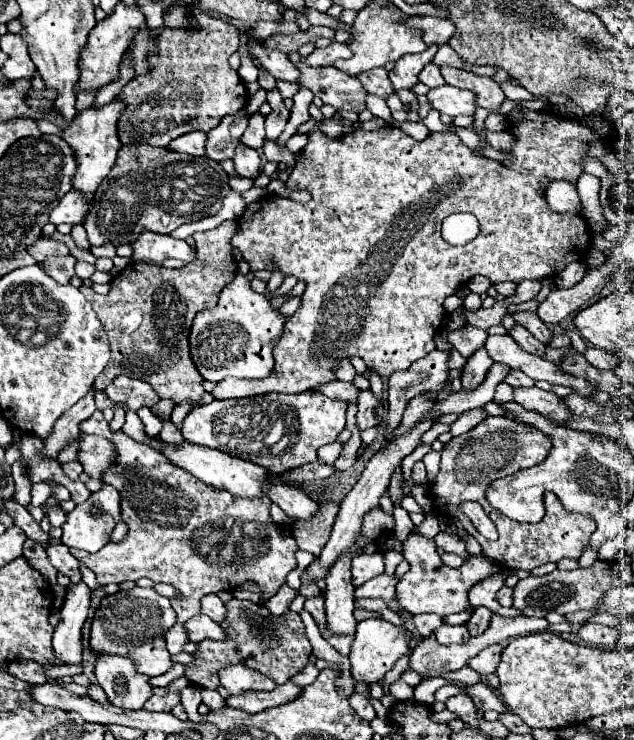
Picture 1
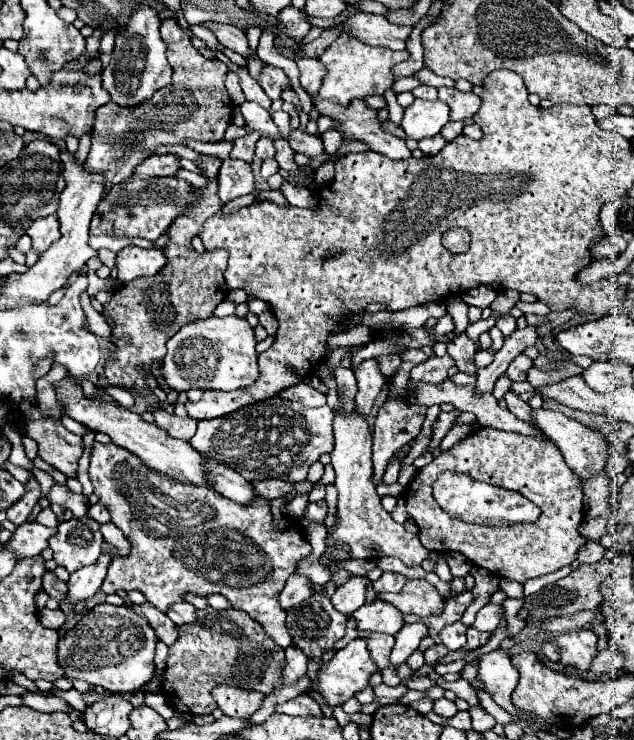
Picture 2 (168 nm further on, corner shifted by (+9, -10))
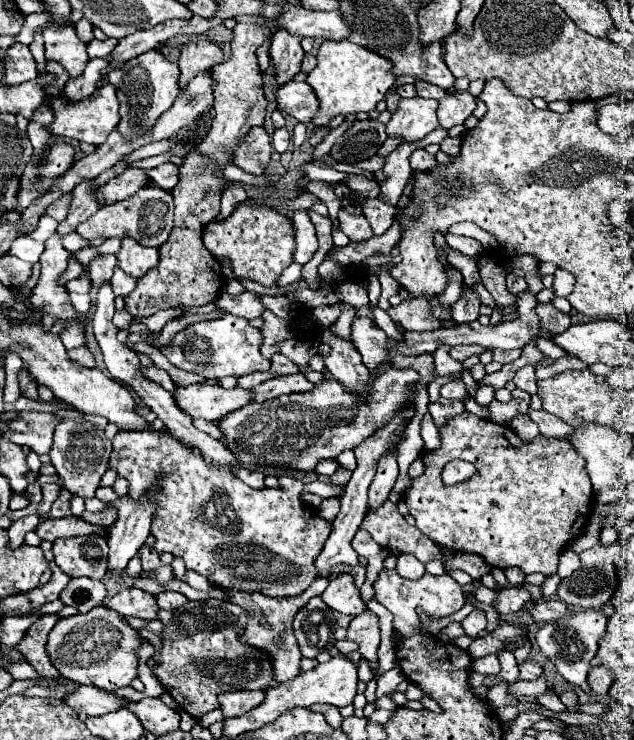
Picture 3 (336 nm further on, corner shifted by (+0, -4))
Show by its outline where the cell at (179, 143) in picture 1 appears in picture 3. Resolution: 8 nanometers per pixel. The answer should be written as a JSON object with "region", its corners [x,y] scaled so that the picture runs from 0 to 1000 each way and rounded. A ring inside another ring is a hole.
{"region":[[[203,226],[197,234],[191,234],[188,239],[169,245],[159,253],[159,272],[172,274],[185,274],[210,261],[216,261],[219,255],[232,253],[238,247],[238,242],[232,239],[232,231],[222,226]]]}

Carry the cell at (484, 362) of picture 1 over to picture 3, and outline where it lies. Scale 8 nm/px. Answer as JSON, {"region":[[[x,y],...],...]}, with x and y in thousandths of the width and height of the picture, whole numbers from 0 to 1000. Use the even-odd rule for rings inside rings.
{"region":[[[740,391],[737,396],[727,399],[727,404],[715,412],[715,434],[721,436],[743,436],[756,428],[756,401],[746,391]]]}

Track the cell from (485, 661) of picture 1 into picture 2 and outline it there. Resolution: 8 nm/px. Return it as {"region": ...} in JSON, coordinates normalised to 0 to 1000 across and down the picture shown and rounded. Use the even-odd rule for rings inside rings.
{"region":[[[779,880],[760,885],[754,915],[763,920],[770,936],[779,942],[779,947],[795,955],[801,964],[808,964],[814,955],[808,955],[808,934],[814,931],[814,923],[820,918],[820,909],[808,899],[808,885],[801,880]]]}

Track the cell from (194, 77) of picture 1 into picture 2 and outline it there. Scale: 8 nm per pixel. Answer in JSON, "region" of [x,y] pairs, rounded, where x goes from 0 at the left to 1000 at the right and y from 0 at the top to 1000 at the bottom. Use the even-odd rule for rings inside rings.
{"region":[[[262,26],[252,34],[256,55],[265,61],[265,85],[274,93],[274,109],[262,120],[246,123],[240,134],[211,147],[167,139],[151,150],[151,166],[145,177],[145,204],[132,220],[139,231],[158,231],[164,236],[164,264],[170,253],[192,247],[211,231],[211,226],[240,207],[249,196],[281,196],[287,188],[309,191],[347,191],[366,164],[366,136],[353,118],[360,91],[350,82],[322,80],[303,55],[290,47],[278,26]]]}

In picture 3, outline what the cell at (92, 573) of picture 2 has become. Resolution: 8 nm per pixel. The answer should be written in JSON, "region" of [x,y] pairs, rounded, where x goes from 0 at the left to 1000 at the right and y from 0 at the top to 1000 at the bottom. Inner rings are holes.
{"region":[[[191,672],[185,680],[185,704],[169,712],[169,772],[194,772],[207,753],[213,753],[216,742],[235,726],[235,704],[241,699],[241,677],[229,672],[229,677],[203,677],[203,672]]]}

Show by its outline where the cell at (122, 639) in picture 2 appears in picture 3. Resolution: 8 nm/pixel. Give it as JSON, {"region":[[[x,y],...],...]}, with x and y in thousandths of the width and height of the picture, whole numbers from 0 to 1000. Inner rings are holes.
{"region":[[[156,818],[150,823],[144,823],[134,831],[115,831],[115,834],[103,834],[96,836],[77,855],[77,866],[74,866],[74,882],[80,896],[93,904],[93,909],[103,918],[112,918],[125,926],[147,926],[166,934],[185,931],[185,928],[197,928],[207,926],[210,918],[216,918],[216,904],[219,904],[219,877],[226,869],[235,869],[219,850],[210,850],[200,836],[194,831],[188,831],[185,826]]]}

